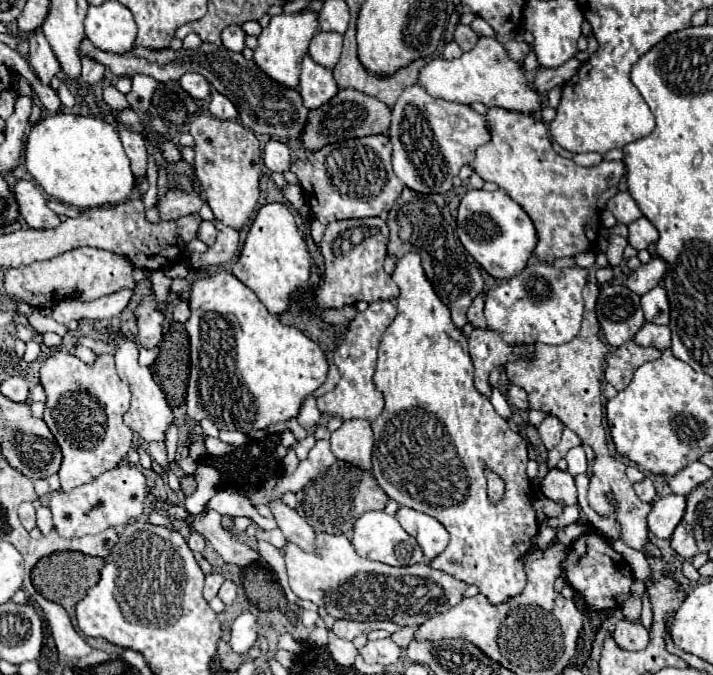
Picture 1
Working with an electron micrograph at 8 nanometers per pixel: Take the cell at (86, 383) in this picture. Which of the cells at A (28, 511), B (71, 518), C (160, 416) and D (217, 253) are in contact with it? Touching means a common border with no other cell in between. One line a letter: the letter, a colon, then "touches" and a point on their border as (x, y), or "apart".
A: apart
B: touches (90, 480)
C: touches (130, 394)
D: apart

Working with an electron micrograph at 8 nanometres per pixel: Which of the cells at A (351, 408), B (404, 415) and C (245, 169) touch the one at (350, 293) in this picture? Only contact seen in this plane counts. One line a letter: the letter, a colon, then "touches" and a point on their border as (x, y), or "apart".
A: touches (382, 299)
B: touches (398, 287)
C: apart

